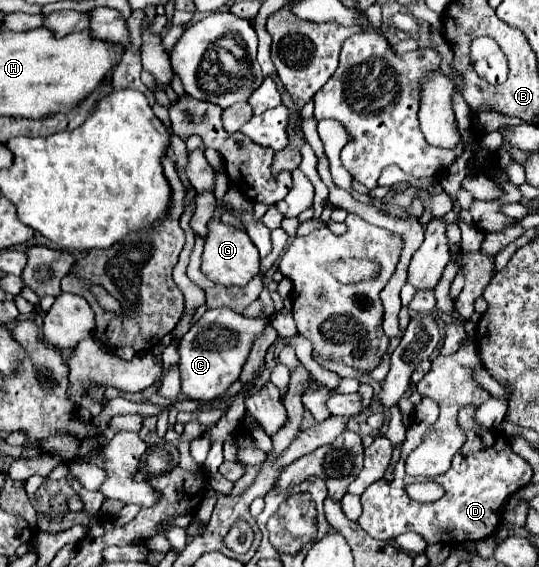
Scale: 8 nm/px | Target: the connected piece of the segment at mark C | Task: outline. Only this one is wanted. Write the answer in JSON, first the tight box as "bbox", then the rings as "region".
{"bbox":[178,307,266,401],"region":[[[230,307],[208,309],[178,343],[181,392],[188,399],[196,401],[210,401],[224,395],[228,387],[238,381],[254,339],[262,335],[266,323],[266,313],[260,317],[244,317]]]}

